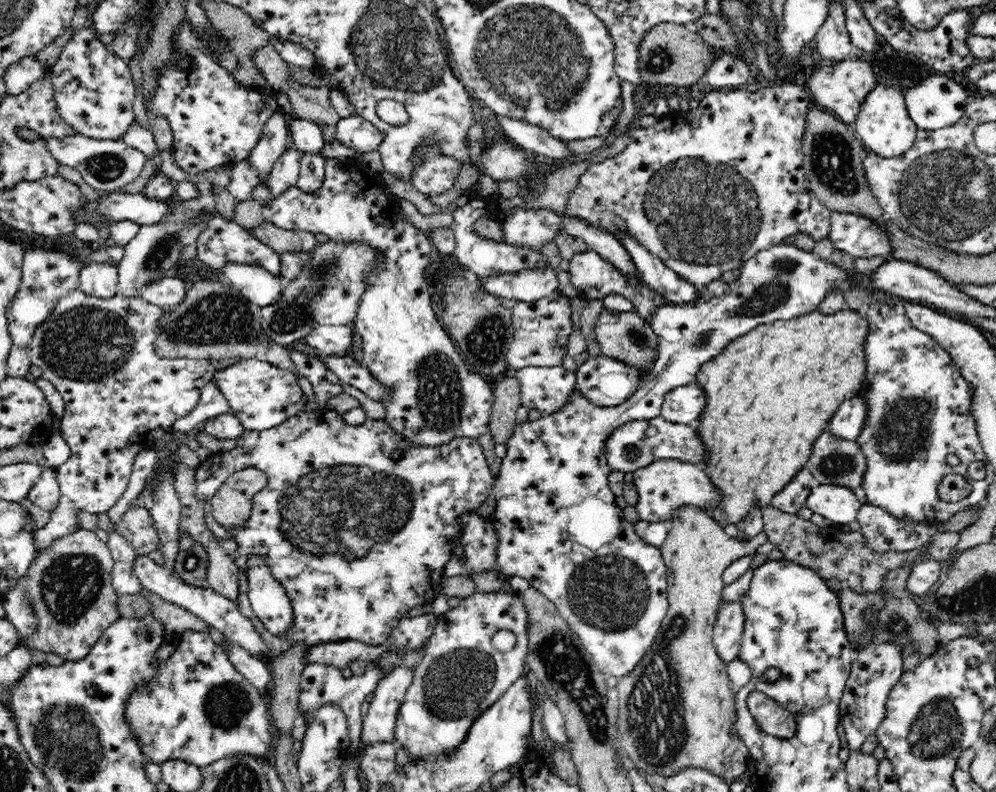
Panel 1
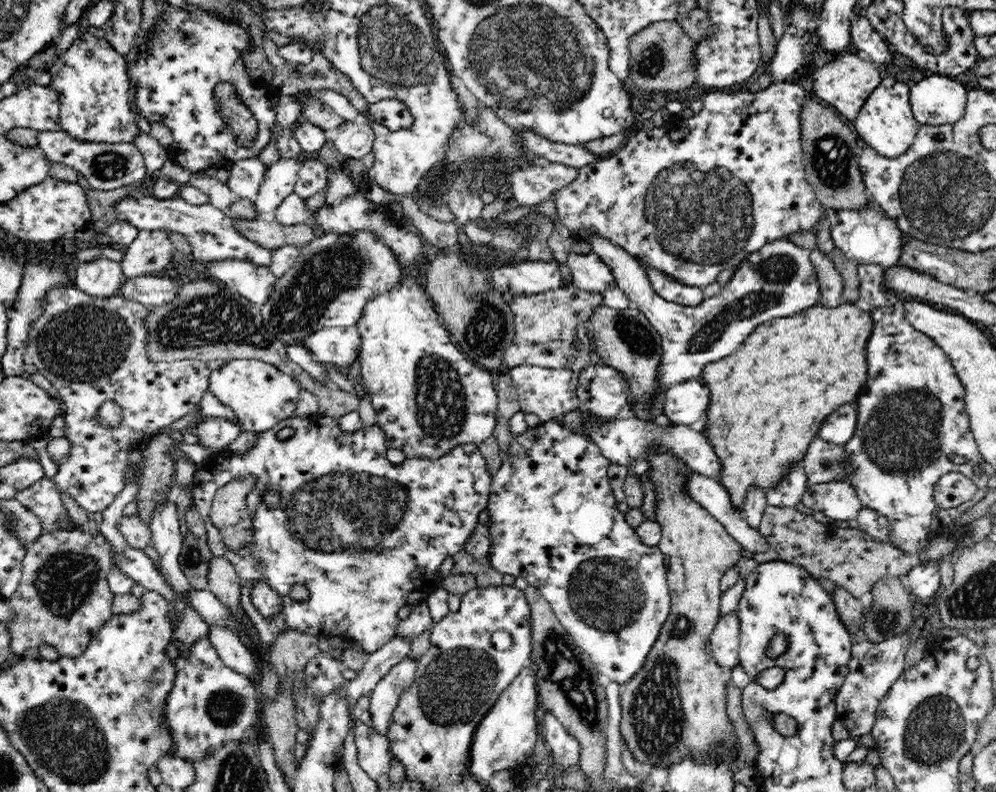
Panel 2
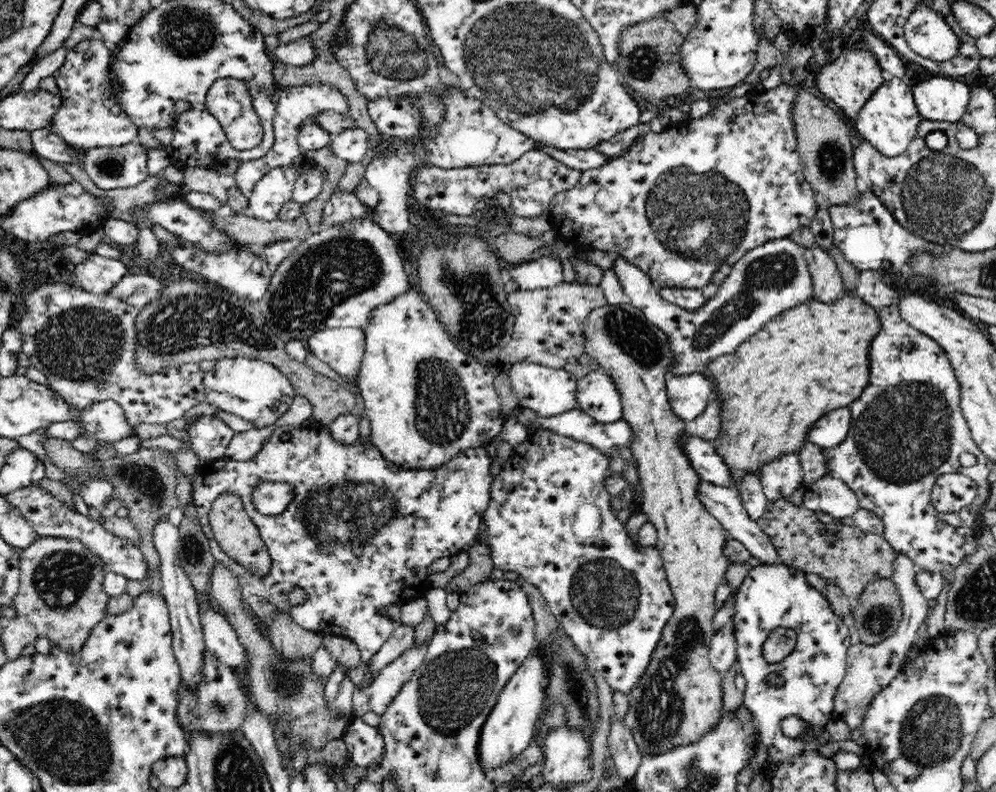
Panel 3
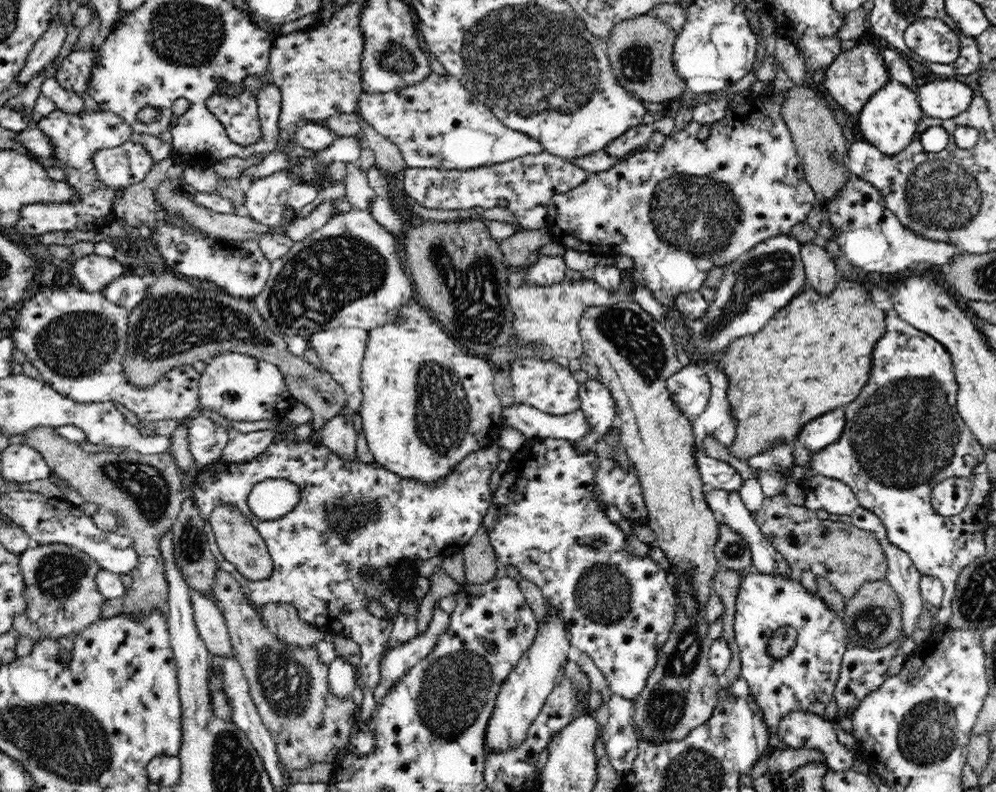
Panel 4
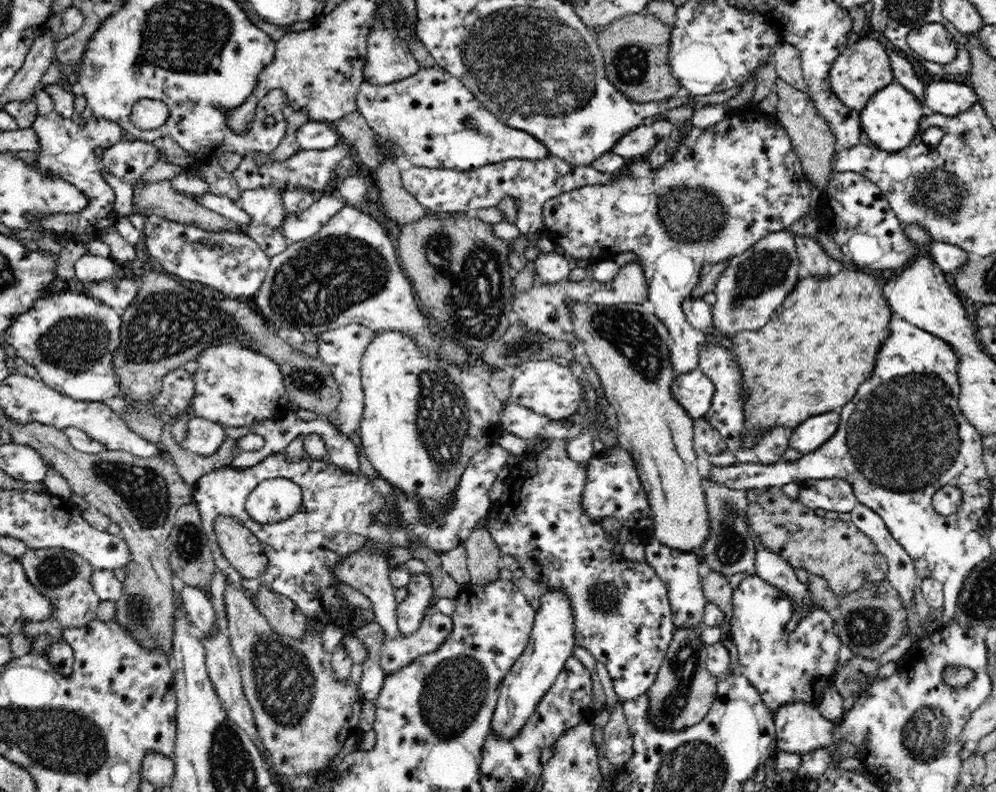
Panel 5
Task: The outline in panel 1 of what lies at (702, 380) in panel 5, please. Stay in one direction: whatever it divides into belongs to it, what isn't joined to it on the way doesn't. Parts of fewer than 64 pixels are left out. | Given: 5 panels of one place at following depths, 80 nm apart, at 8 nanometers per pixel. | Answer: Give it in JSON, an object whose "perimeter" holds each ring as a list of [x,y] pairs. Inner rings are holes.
{"perimeter":[[[693,382],[667,392],[659,415],[669,421],[688,424],[700,418],[705,404],[705,392]]]}

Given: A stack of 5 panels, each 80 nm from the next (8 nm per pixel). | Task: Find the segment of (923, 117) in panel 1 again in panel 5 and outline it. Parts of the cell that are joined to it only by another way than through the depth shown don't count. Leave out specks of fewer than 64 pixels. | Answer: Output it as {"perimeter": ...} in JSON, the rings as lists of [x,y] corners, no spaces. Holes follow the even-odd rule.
{"perimeter":[[[934,81],[926,87],[924,109],[928,113],[956,116],[979,102],[970,84],[954,81]]]}

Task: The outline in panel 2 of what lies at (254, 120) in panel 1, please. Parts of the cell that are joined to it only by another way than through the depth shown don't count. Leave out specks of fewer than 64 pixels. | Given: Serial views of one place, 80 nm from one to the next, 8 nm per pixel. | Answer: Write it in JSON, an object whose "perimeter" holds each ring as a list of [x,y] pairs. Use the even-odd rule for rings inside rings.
{"perimeter":[[[164,6],[166,14],[158,20],[158,34],[150,36],[150,46],[140,54],[140,60],[136,64],[128,66],[128,82],[138,86],[138,90],[129,90],[134,94],[136,110],[150,122],[164,122],[170,128],[174,137],[174,143],[168,148],[168,156],[177,162],[182,168],[191,172],[203,172],[212,167],[212,164],[228,159],[235,163],[242,159],[257,158],[259,152],[270,143],[271,126],[276,122],[277,102],[280,94],[266,82],[255,81],[246,67],[246,52],[254,47],[248,29],[242,24],[237,24],[231,18],[219,16],[218,12],[207,10],[176,10],[172,6]],[[220,82],[231,82],[236,94],[246,108],[251,111],[258,122],[258,132],[255,139],[249,145],[238,145],[232,129],[226,125],[220,111],[218,101],[214,95],[214,88]]]}

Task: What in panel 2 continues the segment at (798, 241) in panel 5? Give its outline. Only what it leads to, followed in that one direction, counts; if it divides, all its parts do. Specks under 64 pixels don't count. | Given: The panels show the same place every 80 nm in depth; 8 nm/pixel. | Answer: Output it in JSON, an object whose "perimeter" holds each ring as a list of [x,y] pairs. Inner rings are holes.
{"perimeter":[[[816,248],[810,254],[810,261],[814,265],[814,271],[820,283],[819,304],[824,308],[837,308],[844,302],[841,274],[836,270],[829,256],[819,252]]]}

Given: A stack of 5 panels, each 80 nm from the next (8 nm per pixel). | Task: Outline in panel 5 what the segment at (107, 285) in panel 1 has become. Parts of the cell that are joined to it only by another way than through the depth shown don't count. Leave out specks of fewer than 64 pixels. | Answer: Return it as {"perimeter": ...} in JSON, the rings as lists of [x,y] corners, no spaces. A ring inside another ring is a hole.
{"perimeter":[[[86,254],[75,262],[75,276],[83,284],[92,284],[100,280],[108,280],[120,276],[121,266],[110,257]]]}

